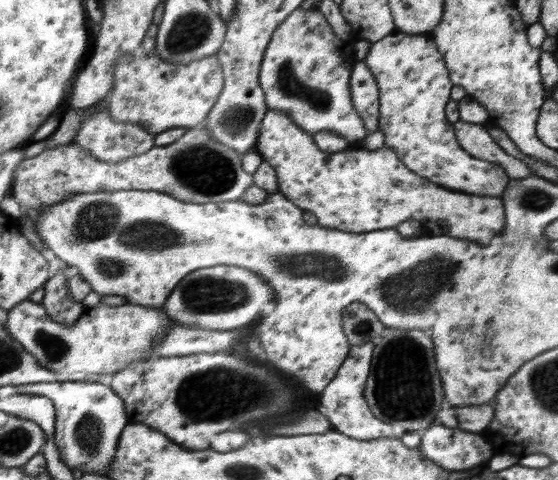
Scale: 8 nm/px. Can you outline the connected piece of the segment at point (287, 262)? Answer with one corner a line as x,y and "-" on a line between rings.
116,190
105,192
91,192
87,194
78,194
70,196
62,202
54,204
47,210
40,210
35,217
32,218
35,227
37,218
36,232
39,237
43,238
47,246
69,267
77,267
81,280
91,286
91,290
95,294
101,296
115,295
123,298
127,303
149,306
163,307
169,294
173,292
173,288
189,274
198,269
206,269
213,266
235,266
242,269
251,270
253,274
257,274
257,278
265,280
275,294
275,300
270,306
270,310
266,311
259,319
259,324
256,330
259,332
260,345
264,350
267,360
266,366
281,374
291,378
295,382
297,389
303,392
309,392
311,396
318,397
322,390
333,380
337,374
340,364
349,354
352,347
347,340
344,330
341,326
342,312
351,305
351,303
359,302
367,305
378,316
380,322
386,328
401,328
401,329
418,329
428,332
435,323
435,319
439,309
443,306
446,296
453,289
454,284
460,280
463,266
469,262
481,249
482,246
478,242
467,240
465,238
451,238
449,235
429,235
417,237
401,236
393,228
385,228
381,230
372,230
366,233
348,233
344,230
330,229
321,226
319,223
307,225
303,220
304,210
287,200
281,193
275,192
261,203
248,203
244,200
229,200
223,202
206,202
205,204
185,202
178,198
173,198
173,195
165,194
157,190

